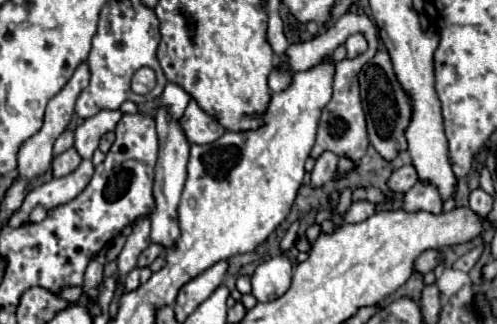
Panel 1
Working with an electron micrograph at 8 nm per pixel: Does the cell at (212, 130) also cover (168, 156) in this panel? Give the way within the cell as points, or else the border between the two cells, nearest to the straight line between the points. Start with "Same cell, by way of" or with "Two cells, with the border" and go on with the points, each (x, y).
Two cells, with the border (192, 98), (191, 101), (188, 102), (183, 118), (180, 118), (180, 124), (183, 126), (185, 135), (187, 135), (187, 139), (192, 144)

